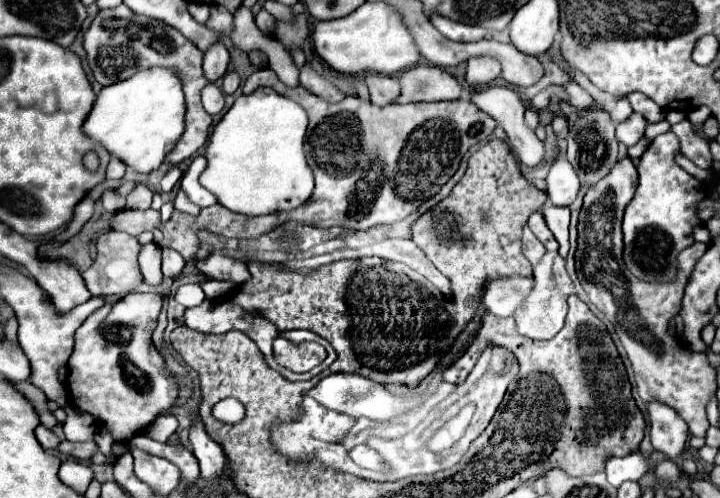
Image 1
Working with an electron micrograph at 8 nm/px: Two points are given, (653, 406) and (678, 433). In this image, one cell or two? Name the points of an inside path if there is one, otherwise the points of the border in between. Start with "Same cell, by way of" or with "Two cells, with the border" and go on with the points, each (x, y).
Same cell, by way of (666, 420)

